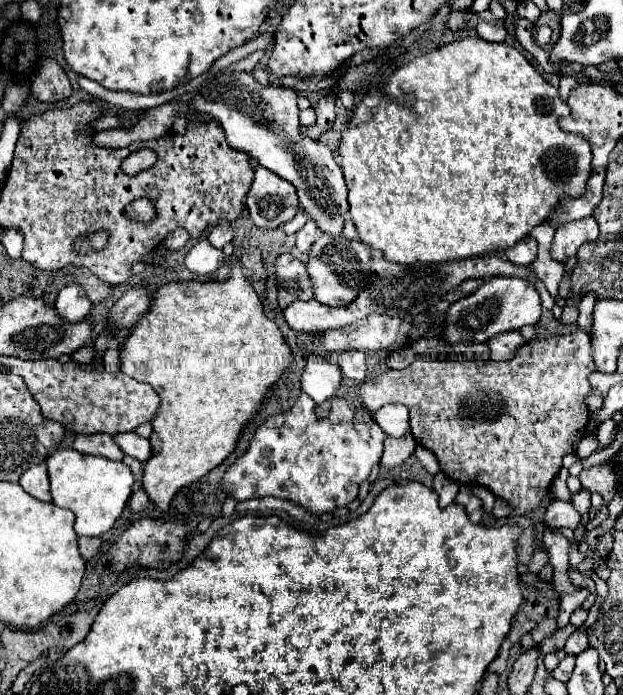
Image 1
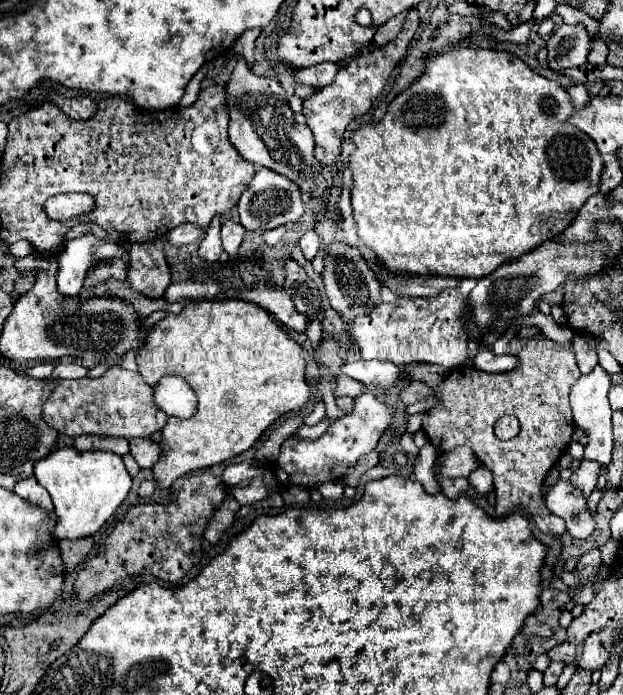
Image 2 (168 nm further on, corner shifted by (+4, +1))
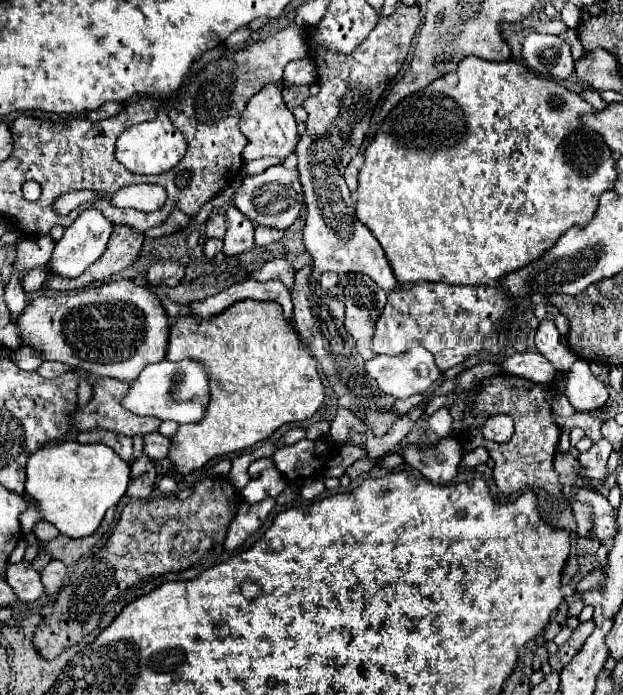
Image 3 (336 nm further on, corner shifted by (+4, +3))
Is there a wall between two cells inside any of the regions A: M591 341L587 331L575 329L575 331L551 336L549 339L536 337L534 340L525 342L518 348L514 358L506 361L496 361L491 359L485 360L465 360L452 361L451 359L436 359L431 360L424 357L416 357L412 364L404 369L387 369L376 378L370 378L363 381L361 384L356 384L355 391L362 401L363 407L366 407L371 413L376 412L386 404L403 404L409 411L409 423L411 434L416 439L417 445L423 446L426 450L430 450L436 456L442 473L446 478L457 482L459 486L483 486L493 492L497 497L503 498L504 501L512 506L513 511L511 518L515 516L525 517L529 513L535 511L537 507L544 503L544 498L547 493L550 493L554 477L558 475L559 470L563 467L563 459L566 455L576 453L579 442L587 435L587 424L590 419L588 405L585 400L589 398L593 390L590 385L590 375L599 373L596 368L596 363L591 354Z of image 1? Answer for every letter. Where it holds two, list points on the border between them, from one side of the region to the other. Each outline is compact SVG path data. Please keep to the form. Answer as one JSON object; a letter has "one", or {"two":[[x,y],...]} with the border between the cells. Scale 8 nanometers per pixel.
{"A":"one"}

